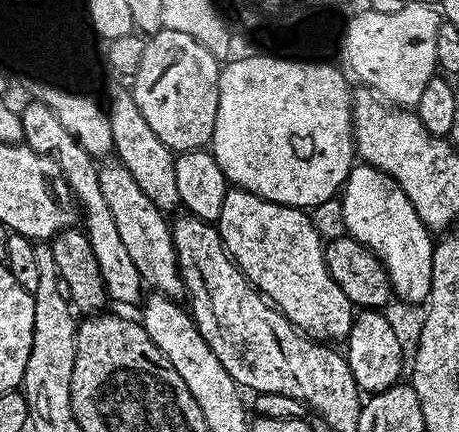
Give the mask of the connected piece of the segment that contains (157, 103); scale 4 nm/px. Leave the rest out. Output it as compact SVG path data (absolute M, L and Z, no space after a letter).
M163 27L149 36L144 45L140 69L132 77L132 90L136 106L144 113L152 133L164 141L171 151L201 151L209 148L216 129L216 109L220 105L218 72L220 61L196 37L176 33L176 29Z

